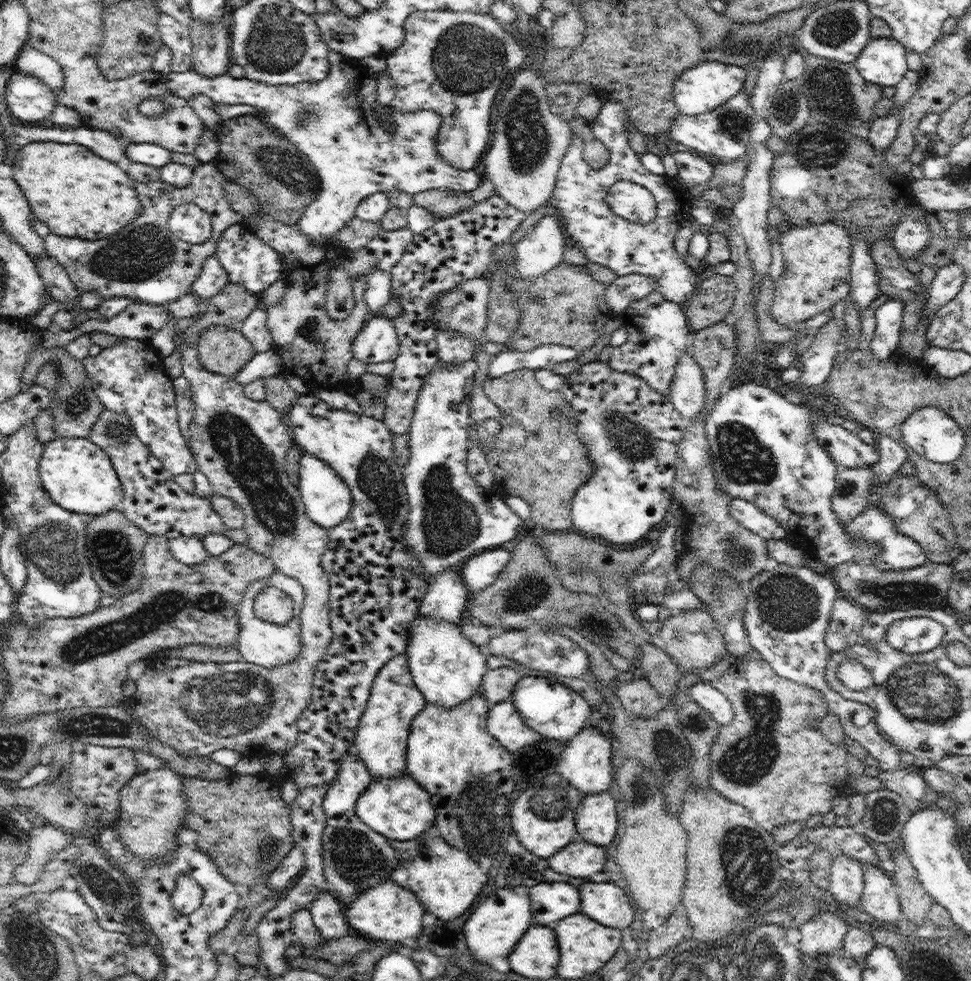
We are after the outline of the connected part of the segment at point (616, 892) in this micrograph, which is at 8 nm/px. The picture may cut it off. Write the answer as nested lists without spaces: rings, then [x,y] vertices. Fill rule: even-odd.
[[[588,880],[579,887],[579,895],[582,900],[580,912],[604,926],[624,930],[635,918],[637,908],[627,889],[614,882],[596,883]]]

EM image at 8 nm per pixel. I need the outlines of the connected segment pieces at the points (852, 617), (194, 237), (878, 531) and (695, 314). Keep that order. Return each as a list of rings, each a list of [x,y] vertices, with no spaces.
[[[836,597],[825,632],[825,643],[828,650],[840,652],[847,646],[861,641],[862,625],[867,615],[868,610],[859,604]]]
[[[194,202],[176,207],[168,220],[170,232],[189,244],[203,244],[211,238],[212,217]]]
[[[868,503],[864,511],[862,511],[854,520],[845,524],[846,530],[851,537],[860,539],[865,543],[876,543],[881,546],[881,551],[877,558],[868,560],[867,564],[872,564],[881,571],[895,571],[898,569],[907,569],[920,566],[927,560],[923,548],[913,538],[902,534],[897,529],[896,523],[892,517],[878,505]]]
[[[718,274],[702,277],[694,296],[684,305],[688,326],[692,332],[731,319],[730,312],[735,301],[735,282]]]

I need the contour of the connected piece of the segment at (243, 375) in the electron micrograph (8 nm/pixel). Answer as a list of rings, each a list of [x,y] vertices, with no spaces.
[[[271,349],[254,355],[254,359],[250,363],[246,363],[245,368],[236,374],[234,379],[238,381],[238,384],[244,386],[257,378],[279,376],[283,372],[282,368],[282,358]]]

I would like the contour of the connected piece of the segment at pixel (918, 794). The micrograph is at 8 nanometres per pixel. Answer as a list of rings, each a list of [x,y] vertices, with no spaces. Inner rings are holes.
[[[906,767],[892,772],[880,770],[877,777],[884,787],[902,797],[911,812],[921,810],[923,806],[931,806],[938,800],[937,792],[926,784],[920,769]]]

